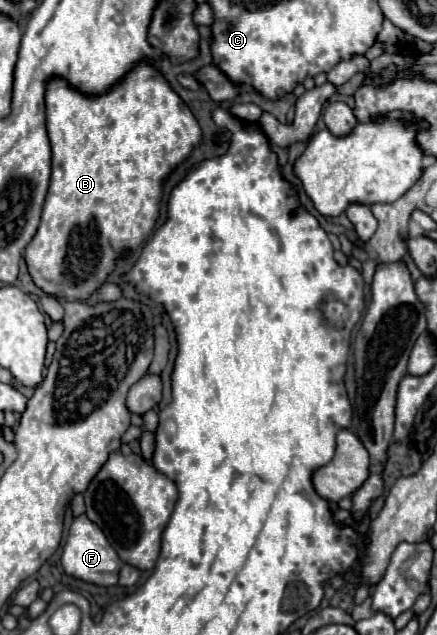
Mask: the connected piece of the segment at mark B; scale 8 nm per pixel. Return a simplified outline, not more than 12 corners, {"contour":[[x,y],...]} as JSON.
{"contour":[[140,60],[46,82],[52,180],[24,258],[84,300],[152,232],[200,126]]}

